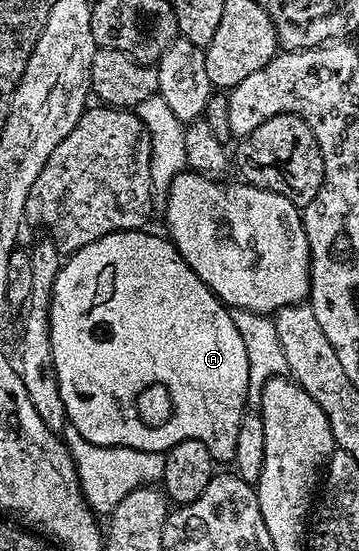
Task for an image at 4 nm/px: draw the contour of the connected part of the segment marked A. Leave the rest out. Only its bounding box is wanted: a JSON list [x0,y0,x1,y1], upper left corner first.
[49,229,249,463]

